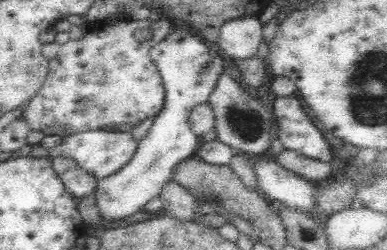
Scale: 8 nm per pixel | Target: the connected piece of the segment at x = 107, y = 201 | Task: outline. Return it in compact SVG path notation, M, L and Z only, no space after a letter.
M173 22L171 32L159 44L150 48L149 58L155 63L155 68L159 69L166 98L147 136L138 142L131 161L115 174L98 180L94 190L96 205L107 224L135 214L141 206L159 196L166 182L172 179L174 169L195 155L198 137L190 130L190 114L195 106L208 102L227 60L189 26L179 22Z

